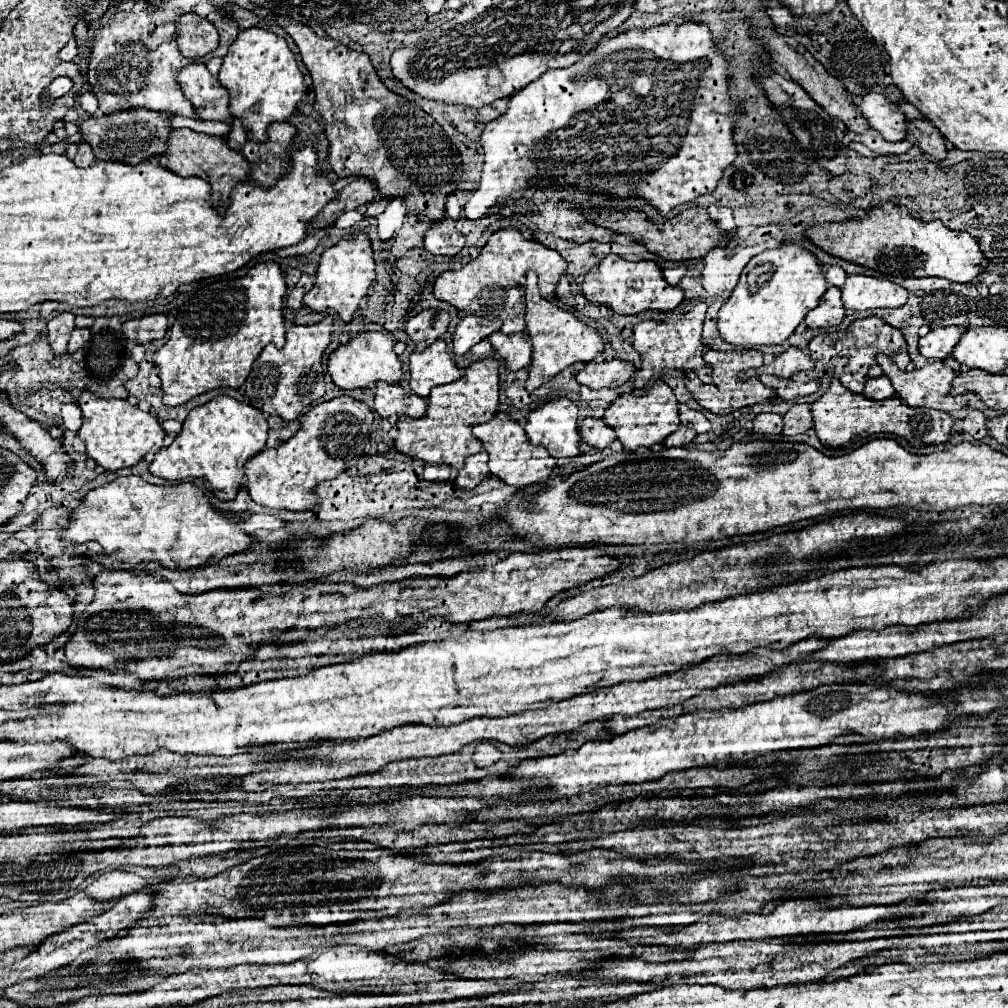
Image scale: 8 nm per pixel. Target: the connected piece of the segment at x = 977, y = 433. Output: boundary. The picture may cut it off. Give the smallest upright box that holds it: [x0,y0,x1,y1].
[962,409,988,439]

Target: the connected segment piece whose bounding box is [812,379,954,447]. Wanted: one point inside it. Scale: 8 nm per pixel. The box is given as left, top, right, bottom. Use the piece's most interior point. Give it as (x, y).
(839, 415)

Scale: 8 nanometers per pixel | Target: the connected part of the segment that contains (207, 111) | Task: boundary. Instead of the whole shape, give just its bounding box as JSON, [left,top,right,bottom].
[178,61,232,121]

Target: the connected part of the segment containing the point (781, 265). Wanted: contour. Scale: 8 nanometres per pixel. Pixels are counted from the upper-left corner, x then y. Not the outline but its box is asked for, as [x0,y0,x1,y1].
[718,243,828,347]

